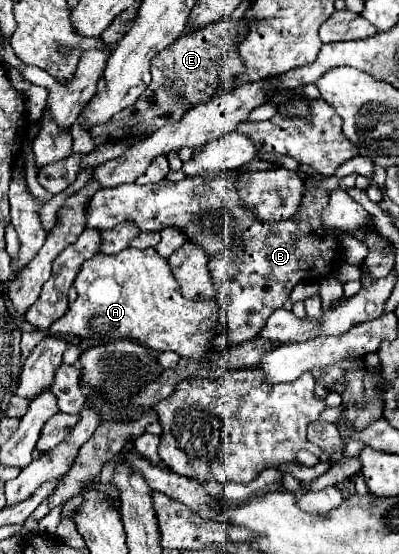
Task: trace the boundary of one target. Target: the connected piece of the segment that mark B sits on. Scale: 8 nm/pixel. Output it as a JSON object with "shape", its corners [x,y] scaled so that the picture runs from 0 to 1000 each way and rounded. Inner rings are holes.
{"shape":[[[599,303],[554,314],[539,325],[519,325],[504,318],[459,321],[454,329],[393,329],[393,332],[303,332],[288,339],[253,339],[218,372],[218,412],[288,412],[308,401],[333,401],[353,419],[404,419],[414,412],[444,412],[454,415],[474,437],[499,440],[519,462],[524,462],[524,491],[529,502],[549,523],[549,542],[564,560],[569,588],[574,588],[574,610],[579,617],[619,617],[654,603],[669,574],[709,556],[714,542],[724,538],[729,523],[767,505],[802,505],[835,491],[840,477],[855,469],[855,430],[865,422],[895,430],[900,437],[915,437],[915,426],[930,419],[945,419],[935,408],[935,397],[925,394],[920,408],[860,419],[825,412],[805,401],[805,386],[815,372],[825,368],[825,347],[810,339],[764,339],[749,379],[709,401],[654,401],[644,390],[634,390],[609,361],[599,357],[599,347],[589,339],[599,318]]]}

